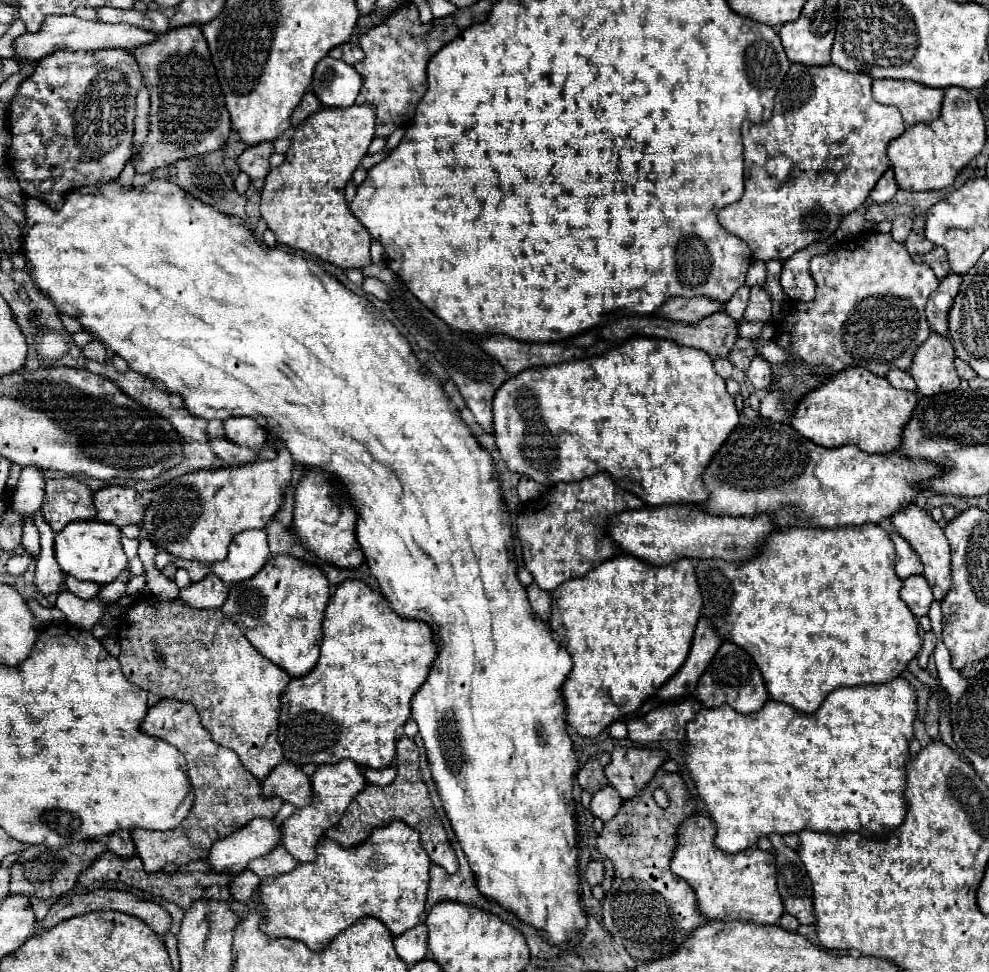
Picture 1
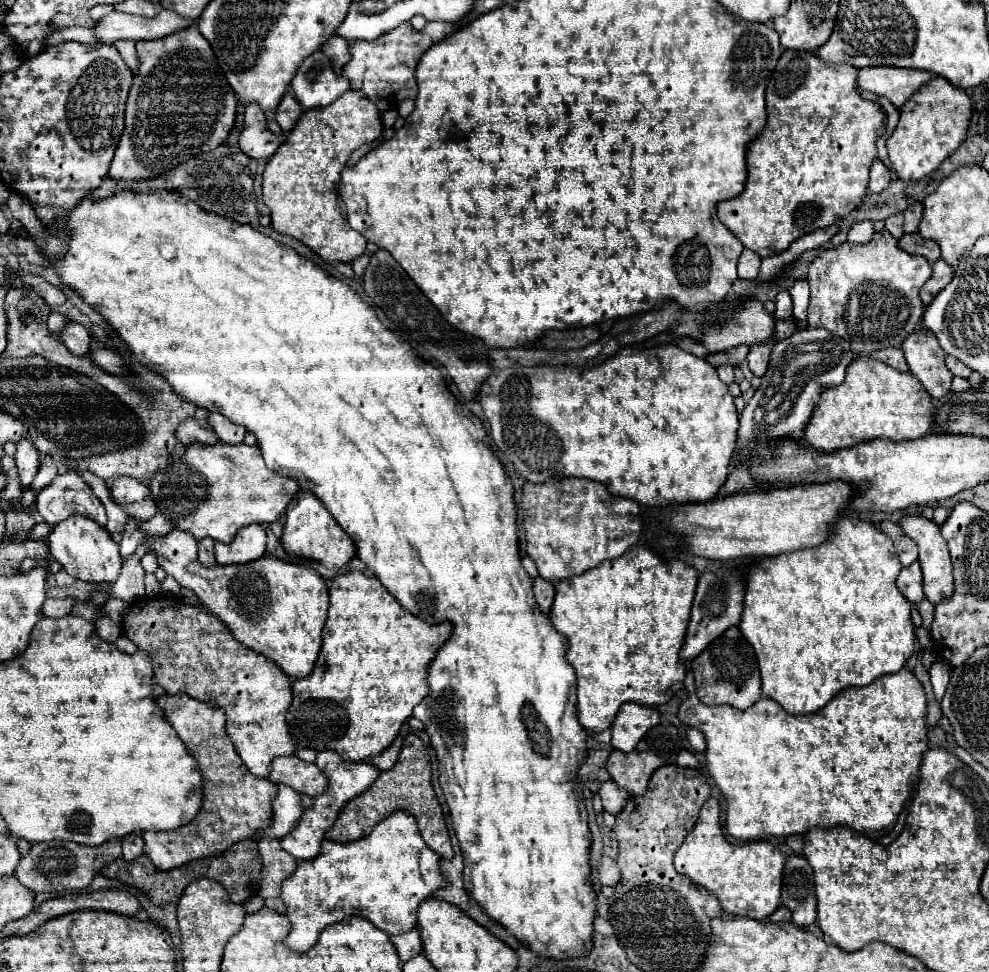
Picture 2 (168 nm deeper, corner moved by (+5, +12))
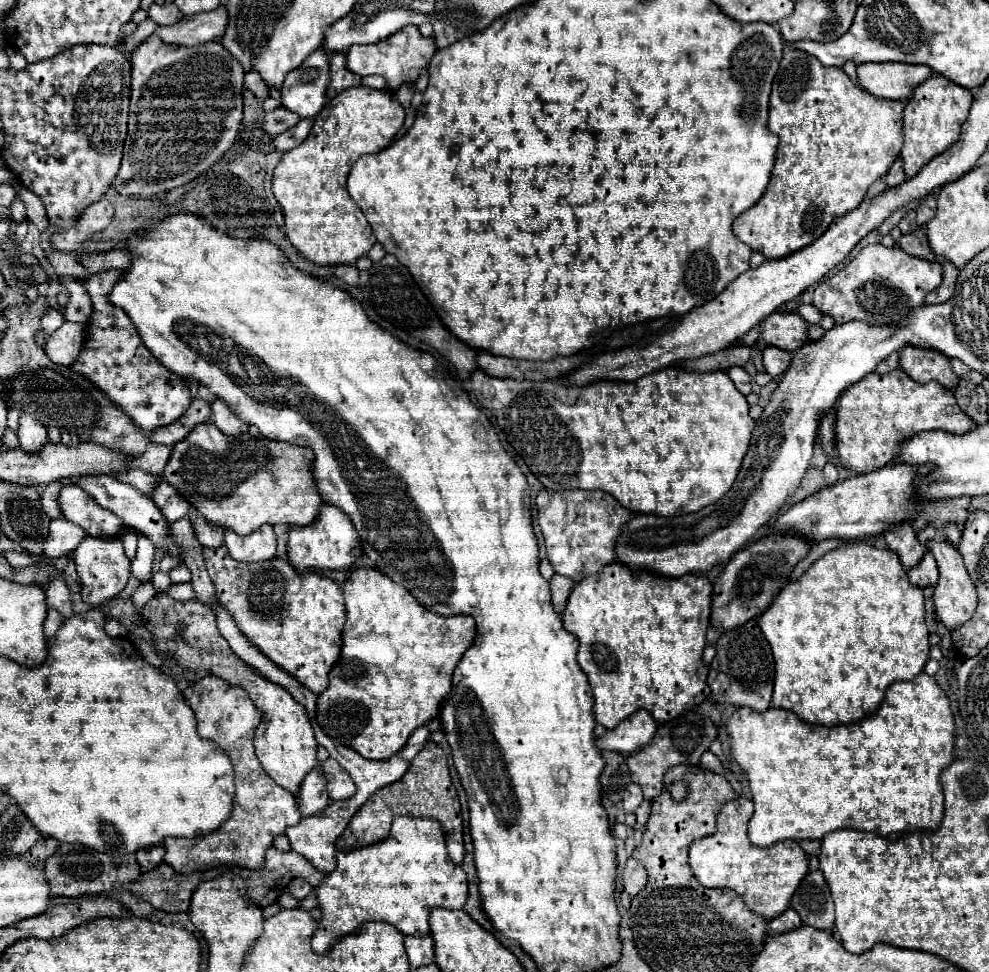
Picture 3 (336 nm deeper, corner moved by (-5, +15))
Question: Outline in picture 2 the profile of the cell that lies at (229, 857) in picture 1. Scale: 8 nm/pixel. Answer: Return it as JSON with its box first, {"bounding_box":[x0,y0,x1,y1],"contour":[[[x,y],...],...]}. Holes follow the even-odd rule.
{"bounding_box":[255,784,305,840],"contour":[[[279,784],[279,794],[273,802],[273,822],[269,828],[255,834],[255,840],[259,836],[283,838],[287,832],[291,832],[299,824],[303,810],[305,810],[305,806],[301,802],[301,794],[295,792],[291,786]]]}

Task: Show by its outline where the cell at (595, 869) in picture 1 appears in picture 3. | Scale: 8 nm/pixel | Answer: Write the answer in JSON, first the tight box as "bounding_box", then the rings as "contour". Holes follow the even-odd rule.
{"bounding_box":[623,859,647,897],"contour":[[[627,859],[625,863],[625,869],[623,869],[623,889],[635,897],[643,885],[647,883],[647,873],[645,873],[645,867],[637,861],[637,859]]]}

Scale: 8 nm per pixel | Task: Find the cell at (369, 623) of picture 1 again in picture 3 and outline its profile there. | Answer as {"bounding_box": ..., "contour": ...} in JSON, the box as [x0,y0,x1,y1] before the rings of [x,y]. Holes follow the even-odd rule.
{"bounding_box":[317,567,475,759],"contour":[[[361,567],[361,569],[355,569],[347,581],[345,581],[345,587],[343,587],[343,597],[345,597],[345,615],[347,615],[347,621],[345,621],[345,627],[343,627],[343,647],[341,647],[341,655],[337,659],[337,663],[333,665],[331,673],[329,673],[329,687],[319,693],[317,697],[317,723],[319,727],[335,741],[355,749],[359,755],[363,755],[365,759],[389,759],[393,755],[397,755],[403,745],[407,743],[409,735],[425,725],[427,721],[431,721],[433,717],[439,715],[439,709],[441,709],[441,703],[443,699],[447,699],[449,691],[451,691],[451,675],[453,675],[453,669],[457,665],[457,661],[463,657],[465,649],[469,649],[469,645],[473,643],[473,637],[475,637],[475,621],[473,617],[467,617],[467,615],[455,615],[455,617],[441,617],[441,615],[435,615],[427,609],[423,609],[421,603],[415,601],[415,597],[403,589],[401,585],[393,583],[387,575],[383,575],[381,571],[377,569],[367,569],[367,567]]]}

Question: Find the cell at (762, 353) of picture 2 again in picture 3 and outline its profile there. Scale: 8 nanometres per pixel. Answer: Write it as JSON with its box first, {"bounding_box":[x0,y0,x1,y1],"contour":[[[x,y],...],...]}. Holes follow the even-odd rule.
{"bounding_box":[763,345,791,377],"contour":[[[767,345],[763,349],[763,365],[765,365],[765,371],[771,375],[771,377],[777,377],[781,375],[791,363],[791,353],[789,351],[783,351],[779,347],[771,347]]]}

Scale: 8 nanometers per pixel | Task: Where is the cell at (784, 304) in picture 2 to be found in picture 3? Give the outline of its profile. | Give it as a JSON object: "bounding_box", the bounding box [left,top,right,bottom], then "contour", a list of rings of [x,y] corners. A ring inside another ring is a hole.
{"bounding_box":[797,303,819,323],"contour":[[[801,303],[801,305],[797,307],[797,313],[799,313],[805,321],[809,321],[809,323],[819,323],[819,313],[817,313],[817,309],[815,309],[813,305]]]}

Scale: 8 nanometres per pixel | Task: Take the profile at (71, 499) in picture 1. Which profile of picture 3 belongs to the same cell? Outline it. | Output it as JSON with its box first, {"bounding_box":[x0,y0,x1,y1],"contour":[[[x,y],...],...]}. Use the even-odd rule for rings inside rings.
{"bounding_box":[57,485,123,535],"contour":[[[79,485],[63,487],[57,501],[61,515],[79,525],[87,535],[117,535],[123,531],[123,521],[97,505],[95,499],[91,499],[91,495]]]}

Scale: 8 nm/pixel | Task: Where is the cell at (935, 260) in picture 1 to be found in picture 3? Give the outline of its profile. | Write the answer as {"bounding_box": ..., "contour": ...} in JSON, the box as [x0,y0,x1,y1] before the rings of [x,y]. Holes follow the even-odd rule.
{"bounding_box":[899,229,937,261],"contour":[[[917,229],[911,235],[903,235],[899,239],[899,247],[909,255],[919,255],[925,261],[937,261],[935,253],[931,253],[931,247],[927,245],[927,235],[923,229]]]}

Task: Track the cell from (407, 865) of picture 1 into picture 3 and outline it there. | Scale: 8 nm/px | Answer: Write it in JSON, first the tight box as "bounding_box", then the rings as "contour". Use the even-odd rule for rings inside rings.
{"bounding_box":[311,817,467,955],"contour":[[[395,817],[387,839],[383,839],[383,841],[379,841],[379,843],[373,843],[373,845],[359,847],[359,849],[337,851],[337,867],[335,867],[335,871],[325,873],[323,881],[315,887],[315,895],[317,895],[317,901],[319,901],[317,909],[321,911],[321,919],[319,919],[317,929],[315,929],[313,937],[311,937],[311,947],[313,947],[315,953],[321,955],[321,953],[327,953],[327,951],[329,951],[331,943],[333,943],[337,937],[343,937],[343,935],[347,935],[347,933],[353,933],[353,931],[359,929],[359,925],[365,923],[365,921],[387,921],[387,923],[395,925],[403,935],[429,935],[427,917],[429,917],[429,911],[431,911],[433,907],[447,907],[447,909],[461,909],[461,907],[463,907],[463,903],[465,903],[465,899],[467,899],[467,875],[465,875],[465,871],[463,871],[459,865],[455,865],[455,863],[449,859],[447,849],[445,849],[445,837],[443,837],[443,831],[441,831],[439,821],[435,821],[435,819],[423,819],[423,817],[415,817],[415,819],[411,819],[411,817]]]}

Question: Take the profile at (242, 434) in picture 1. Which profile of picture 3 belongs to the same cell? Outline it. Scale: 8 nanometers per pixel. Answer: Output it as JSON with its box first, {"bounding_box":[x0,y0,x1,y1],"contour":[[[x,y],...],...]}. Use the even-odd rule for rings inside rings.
{"bounding_box":[211,399,249,437],"contour":[[[215,399],[213,405],[211,405],[211,409],[213,409],[213,423],[215,423],[223,433],[237,437],[237,435],[249,431],[249,425],[243,423],[233,411],[229,411],[229,407],[227,407],[221,399]]]}

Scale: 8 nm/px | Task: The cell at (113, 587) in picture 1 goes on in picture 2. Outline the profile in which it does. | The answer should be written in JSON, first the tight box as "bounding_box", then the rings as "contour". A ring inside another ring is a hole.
{"bounding_box":[121,518,329,680],"contour":[[[135,518],[127,520],[121,540],[121,556],[133,554],[143,544],[149,546],[149,554],[155,552],[159,568],[163,568],[169,576],[173,576],[181,586],[193,590],[199,596],[199,600],[205,604],[205,608],[209,608],[209,612],[213,612],[243,646],[273,660],[293,680],[305,678],[313,672],[315,660],[321,650],[321,630],[327,620],[327,604],[329,604],[329,590],[325,586],[325,580],[313,568],[301,564],[289,564],[275,556],[261,556],[259,560],[253,560],[249,564],[235,564],[235,566],[215,564],[211,568],[205,568],[197,558],[197,540],[189,536],[189,532],[175,528],[167,536],[153,538],[141,532],[137,524],[139,520]]]}

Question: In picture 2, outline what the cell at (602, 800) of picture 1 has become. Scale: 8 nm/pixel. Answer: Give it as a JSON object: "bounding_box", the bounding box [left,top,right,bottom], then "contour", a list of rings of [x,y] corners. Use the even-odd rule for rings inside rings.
{"bounding_box":[599,780,629,814],"contour":[[[609,780],[609,782],[605,782],[605,784],[601,786],[599,796],[601,796],[601,800],[603,800],[605,812],[609,812],[609,814],[619,814],[619,812],[623,810],[623,806],[625,806],[627,798],[629,798],[629,792],[625,792],[625,788],[621,788],[621,786],[617,786],[613,780]]]}

